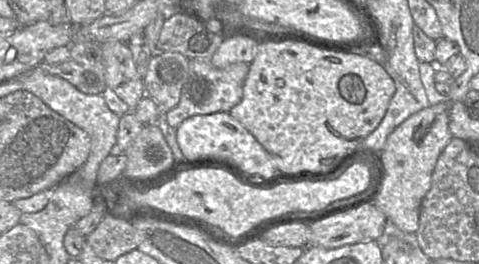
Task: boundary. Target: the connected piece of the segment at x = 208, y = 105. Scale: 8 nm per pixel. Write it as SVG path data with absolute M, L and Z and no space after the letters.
M190 59L188 79L182 88L179 103L165 113L166 122L176 129L191 116L229 112L241 101L248 70L249 64L243 62L219 69L211 64L210 59Z

